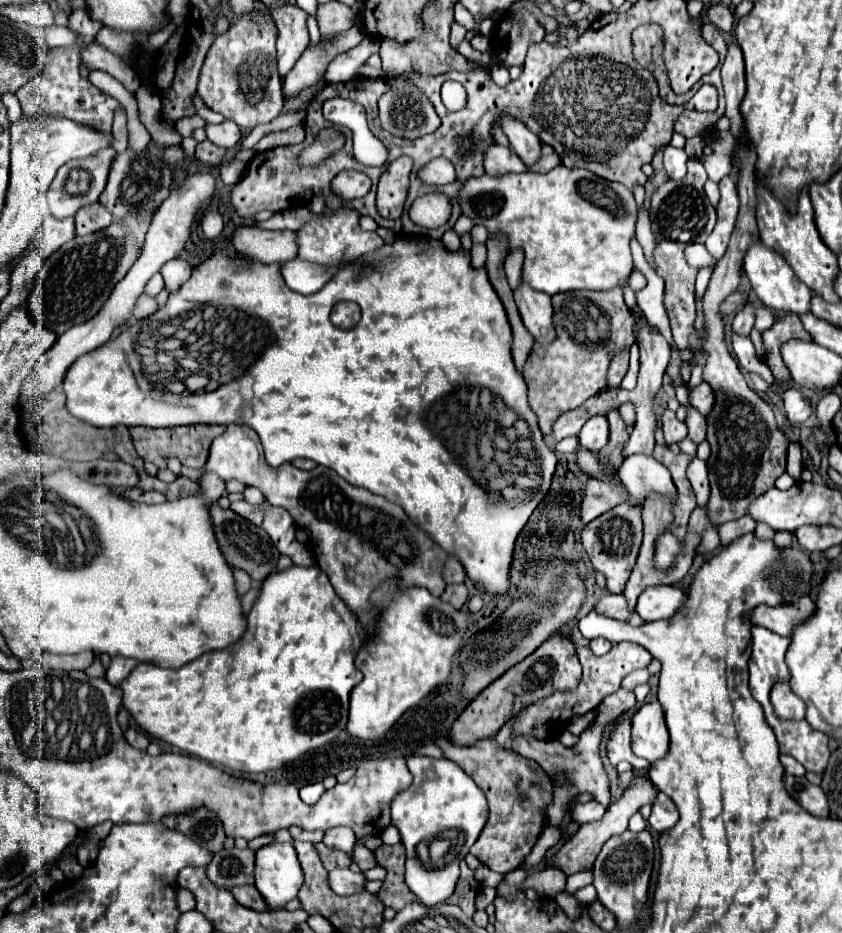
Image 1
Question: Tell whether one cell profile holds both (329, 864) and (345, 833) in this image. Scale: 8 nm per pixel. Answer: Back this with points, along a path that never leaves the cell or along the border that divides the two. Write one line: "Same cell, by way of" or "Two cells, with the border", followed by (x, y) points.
Two cells, with the border (322, 841), (326, 846), (328, 846), (328, 848), (335, 848), (350, 855)

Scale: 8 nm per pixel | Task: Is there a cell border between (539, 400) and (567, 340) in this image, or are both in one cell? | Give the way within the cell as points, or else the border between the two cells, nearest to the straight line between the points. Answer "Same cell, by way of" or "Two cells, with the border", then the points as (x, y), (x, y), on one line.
Same cell, by way of (567, 368)

